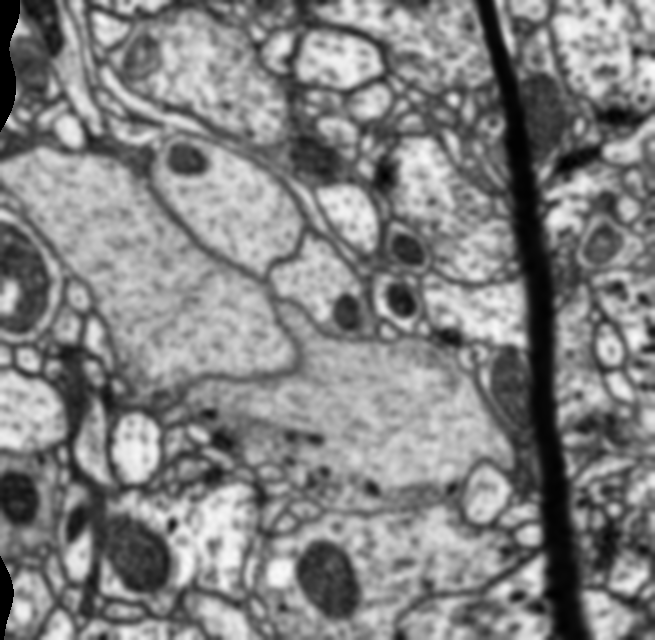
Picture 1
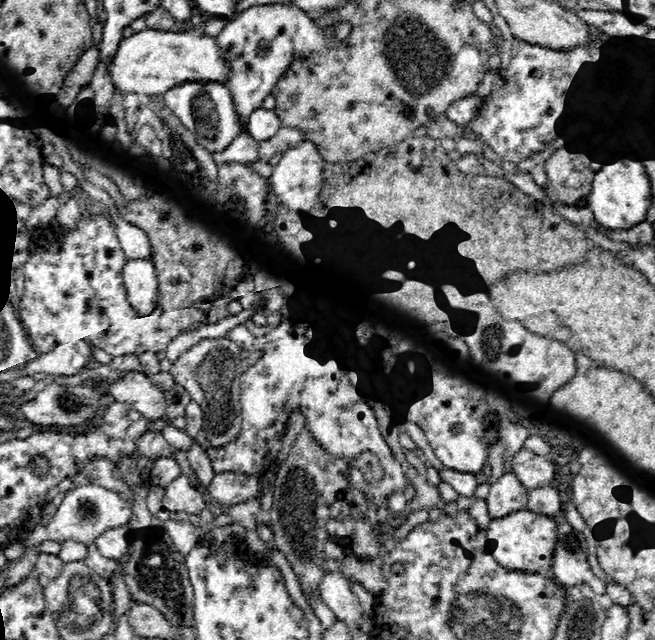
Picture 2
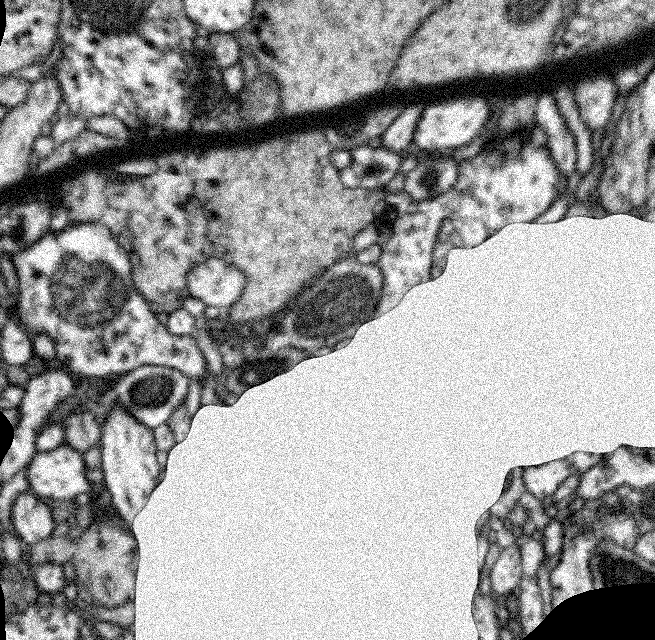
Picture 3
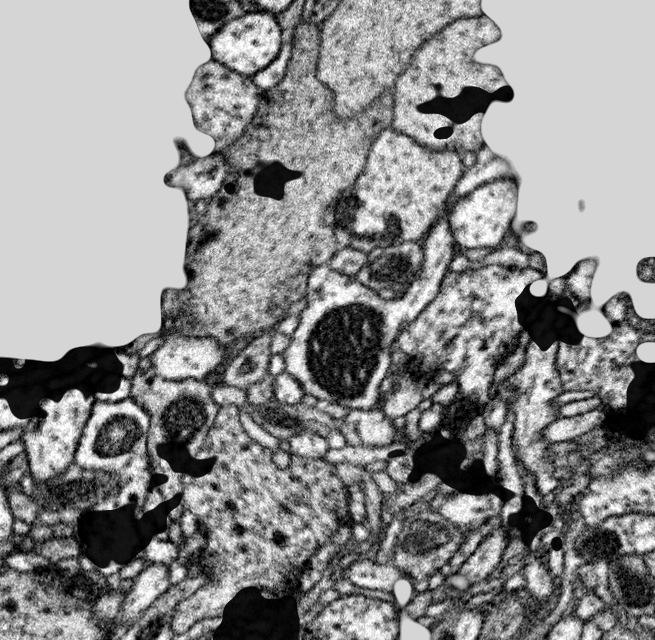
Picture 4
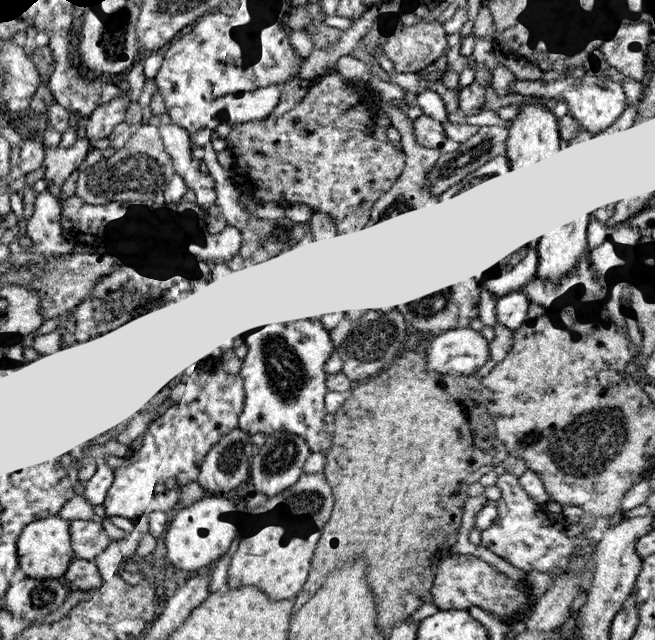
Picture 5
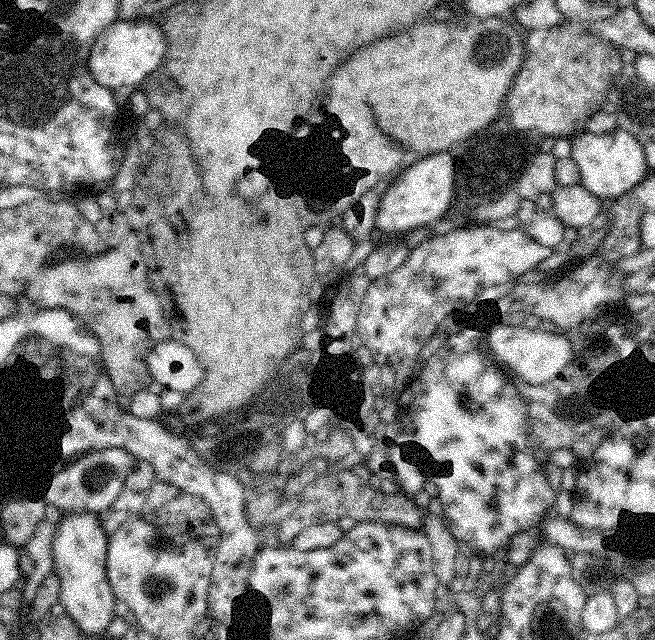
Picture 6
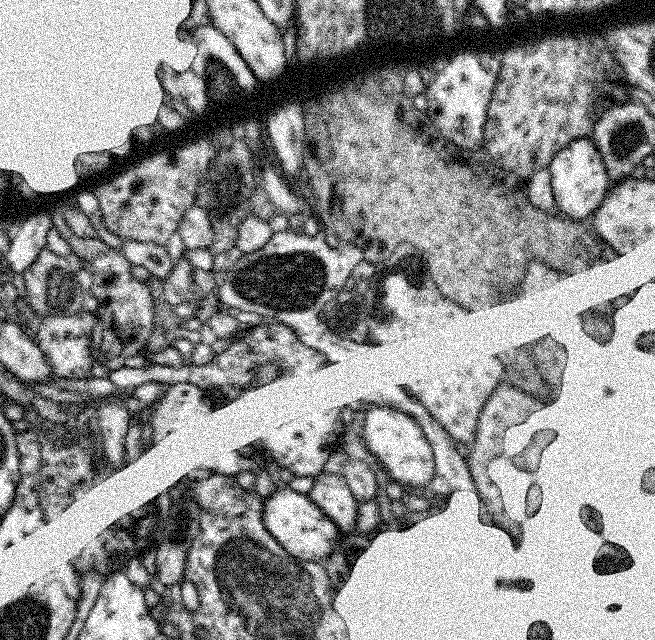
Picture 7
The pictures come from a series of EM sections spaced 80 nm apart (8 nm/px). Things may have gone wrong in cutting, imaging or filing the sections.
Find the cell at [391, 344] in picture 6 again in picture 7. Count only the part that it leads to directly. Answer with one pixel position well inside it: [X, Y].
[298, 440]

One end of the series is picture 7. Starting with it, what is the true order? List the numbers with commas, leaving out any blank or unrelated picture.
7, 4, 5, 2, 1, 3, 6

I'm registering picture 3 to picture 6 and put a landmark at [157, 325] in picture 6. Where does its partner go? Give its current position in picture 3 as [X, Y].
[192, 242]

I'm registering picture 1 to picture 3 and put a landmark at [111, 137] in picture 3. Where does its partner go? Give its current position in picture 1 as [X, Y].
[260, 558]

